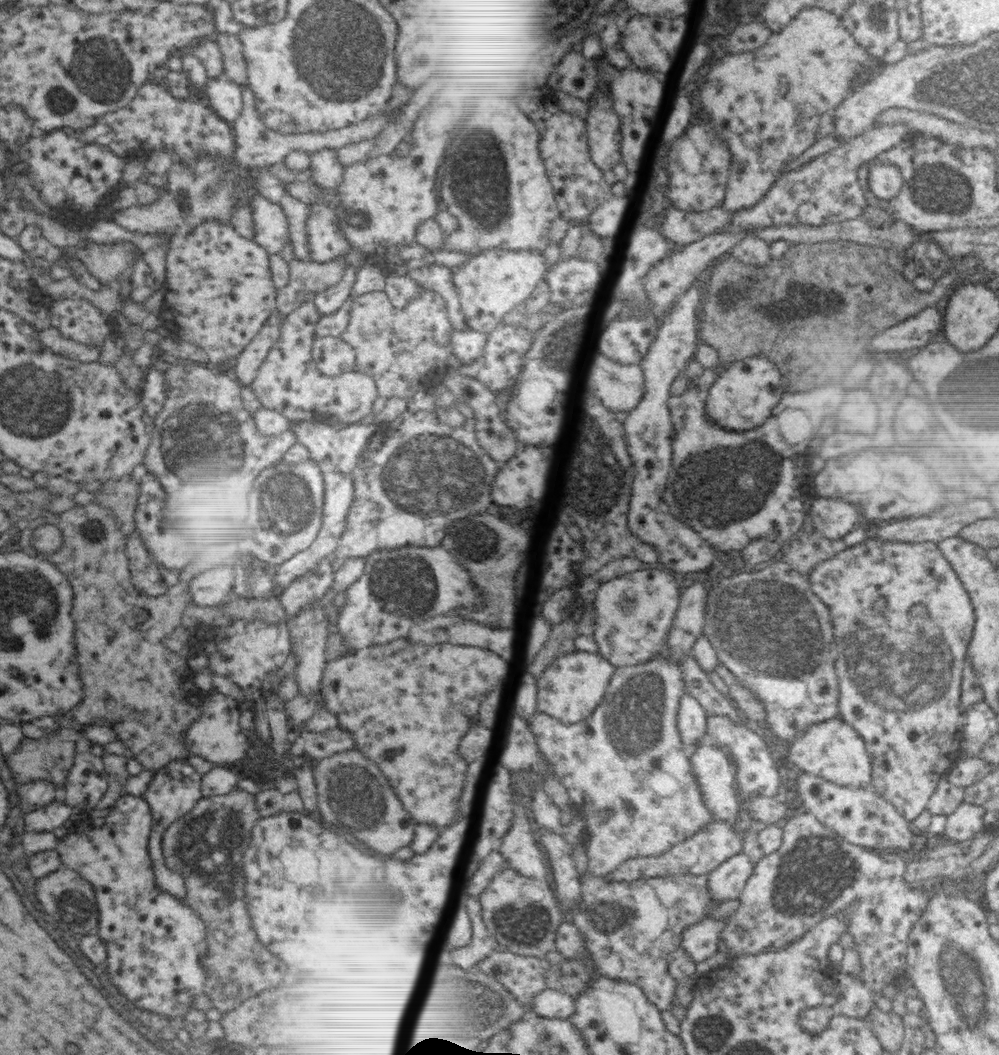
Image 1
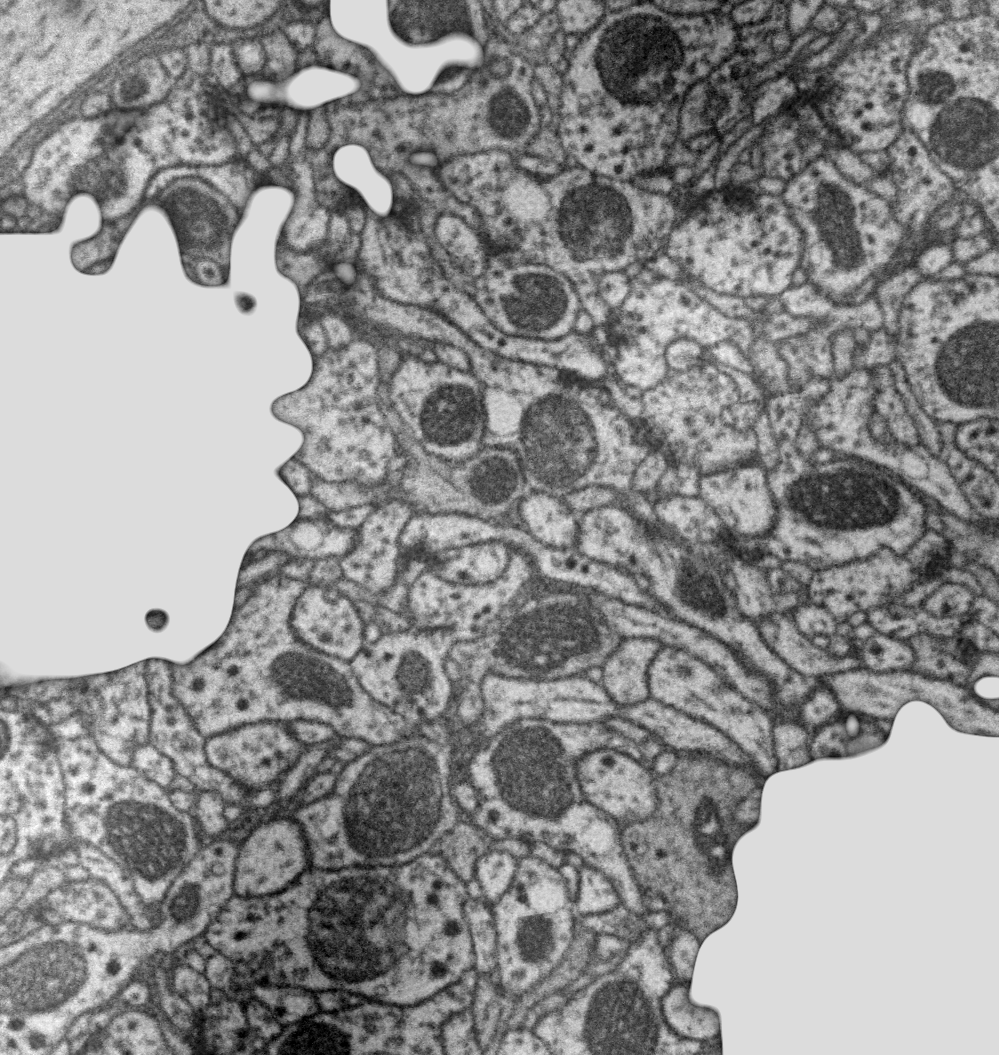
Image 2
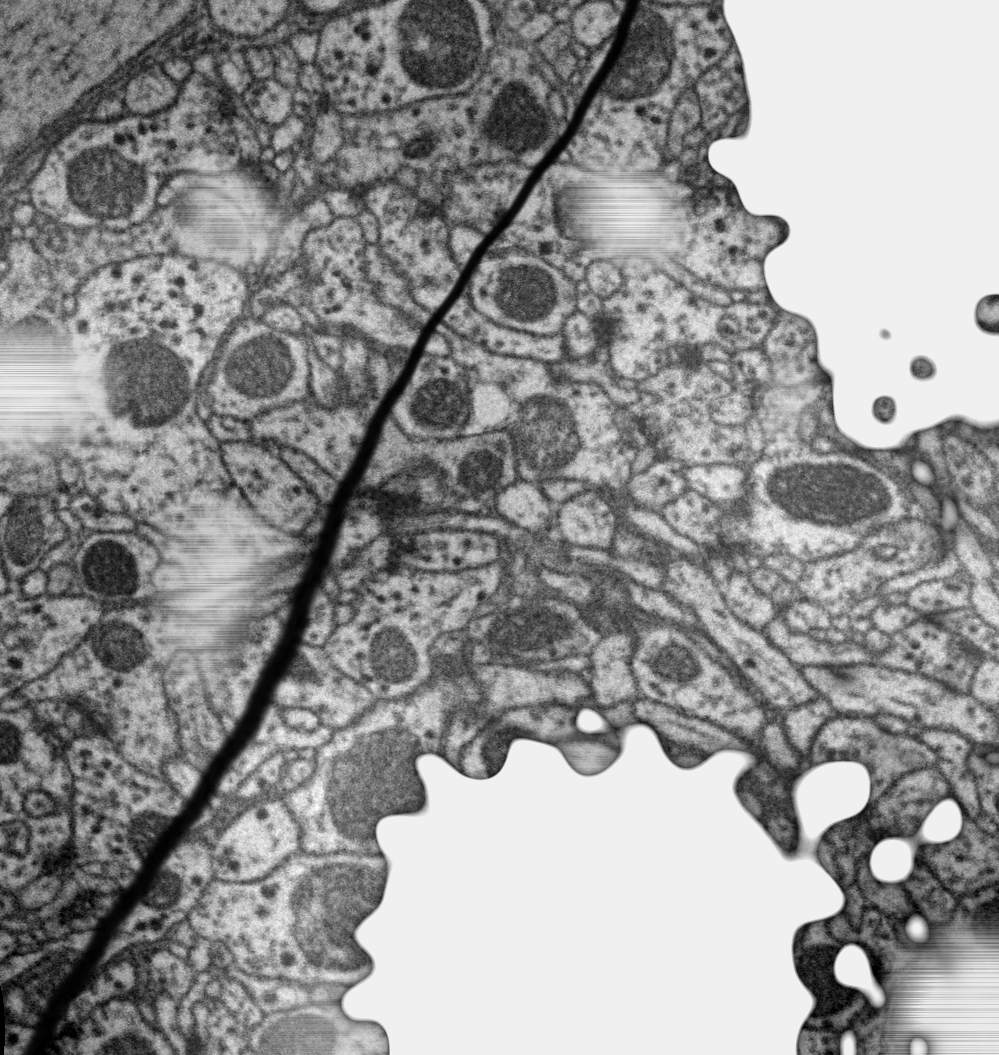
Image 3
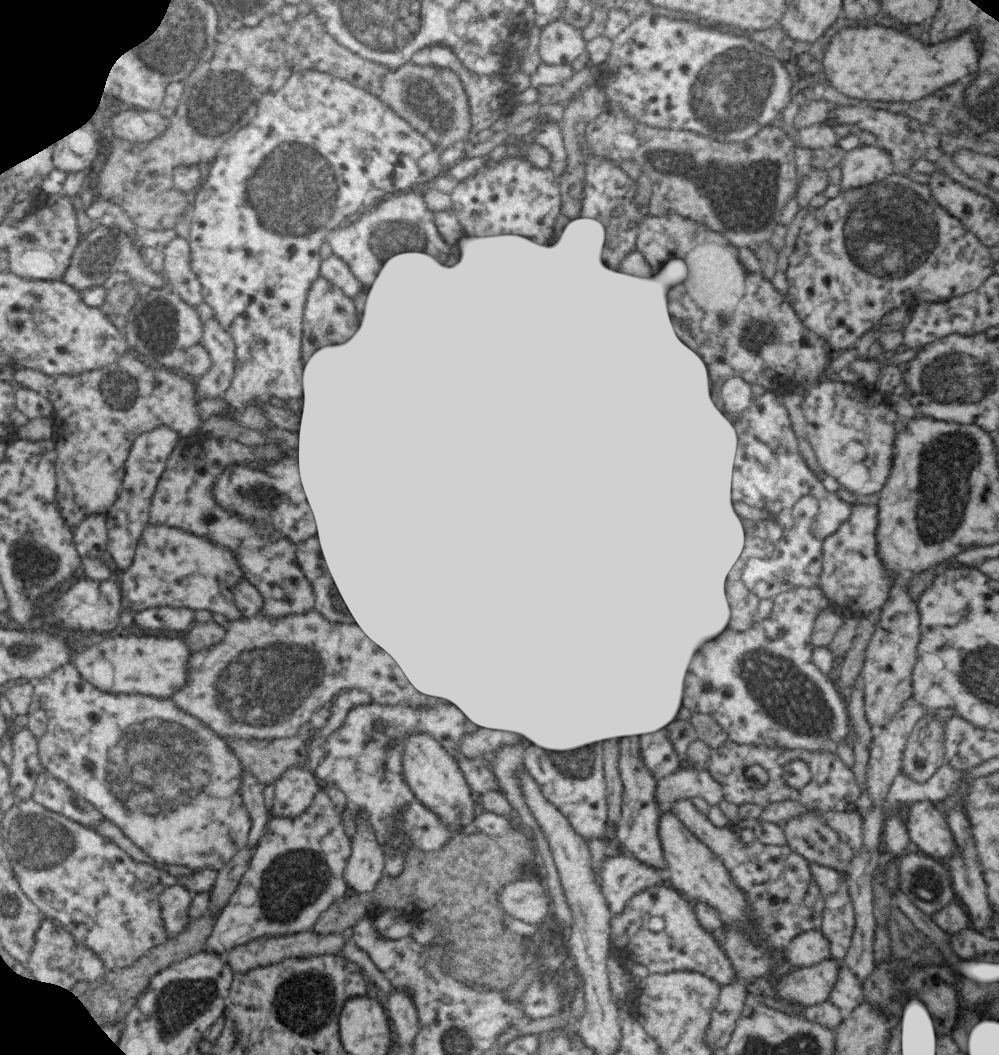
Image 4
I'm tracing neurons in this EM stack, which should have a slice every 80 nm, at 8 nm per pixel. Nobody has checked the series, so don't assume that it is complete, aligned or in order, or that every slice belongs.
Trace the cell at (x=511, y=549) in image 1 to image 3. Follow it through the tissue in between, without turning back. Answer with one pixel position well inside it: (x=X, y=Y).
(x=476, y=467)

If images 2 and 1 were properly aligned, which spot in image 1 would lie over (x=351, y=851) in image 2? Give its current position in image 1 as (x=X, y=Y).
(x=814, y=666)

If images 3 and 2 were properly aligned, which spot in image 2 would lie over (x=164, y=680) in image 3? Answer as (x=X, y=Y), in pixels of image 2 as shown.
(x=150, y=672)

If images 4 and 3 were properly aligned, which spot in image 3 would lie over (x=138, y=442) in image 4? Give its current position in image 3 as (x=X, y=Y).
(x=172, y=678)

